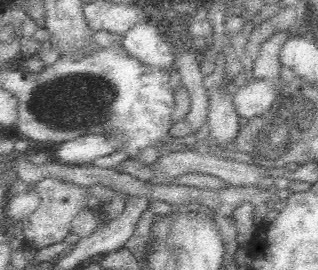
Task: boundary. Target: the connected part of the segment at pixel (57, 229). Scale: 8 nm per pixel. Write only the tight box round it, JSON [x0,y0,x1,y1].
[22,176,92,249]

